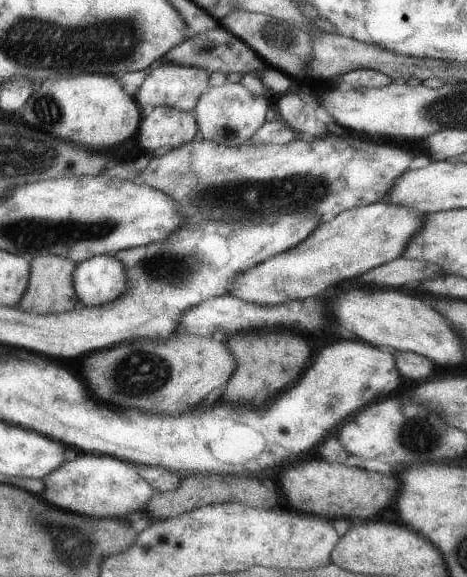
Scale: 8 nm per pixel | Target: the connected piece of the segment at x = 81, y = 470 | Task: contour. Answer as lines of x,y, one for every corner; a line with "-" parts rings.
80,452
76,460
64,461
41,479
45,487
42,499
60,510
94,519
126,519
128,514
143,510
152,496
152,488
140,478
136,468
129,461

